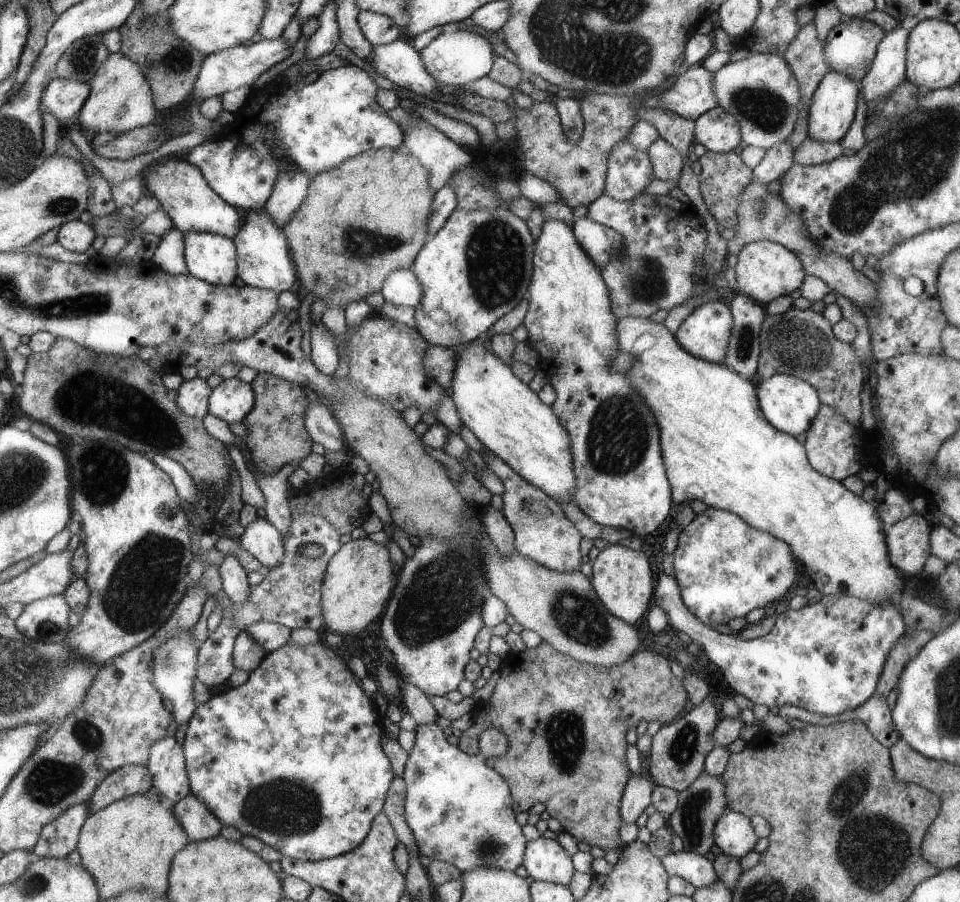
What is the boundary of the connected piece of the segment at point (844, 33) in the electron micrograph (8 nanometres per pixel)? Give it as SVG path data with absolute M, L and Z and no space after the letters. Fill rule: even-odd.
M859 18L841 19L825 36L822 42L822 53L826 66L831 71L848 76L851 80L861 80L868 72L876 46L884 38L884 31L877 23Z

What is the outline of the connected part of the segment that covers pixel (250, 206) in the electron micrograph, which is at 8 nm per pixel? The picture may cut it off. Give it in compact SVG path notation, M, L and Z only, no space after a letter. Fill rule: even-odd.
M347 63L335 69L323 71L315 81L311 82L311 84L307 84L307 86L303 86L303 88L301 87L295 90L295 88L293 88L294 83L296 82L290 82L288 80L280 82L273 81L262 89L254 90L245 101L245 104L242 104L241 111L235 115L235 120L231 125L227 125L224 128L224 134L216 135L213 139L203 141L199 145L189 148L186 161L200 170L200 173L204 175L204 178L208 181L208 185L216 191L217 195L220 195L221 200L236 207L242 213L247 210L261 210L272 192L272 186L275 184L276 178L279 177L280 170L283 169L285 165L293 163L302 171L305 171L309 178L311 178L315 173L332 169L334 166L343 164L348 158L369 149L380 149L381 147L401 149L403 141L402 130L399 125L393 122L393 119L387 117L385 111L379 107L379 104L375 101L375 92L377 92L378 87L367 71Z

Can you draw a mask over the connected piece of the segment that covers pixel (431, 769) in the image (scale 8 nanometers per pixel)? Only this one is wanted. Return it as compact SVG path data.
M435 723L415 728L415 741L403 767L400 777L405 783L404 817L411 829L419 854L432 861L449 863L460 872L475 867L491 867L514 871L521 864L525 838L509 806L508 783L496 770L489 767L484 759L477 755L468 755L457 745L445 741L446 733Z

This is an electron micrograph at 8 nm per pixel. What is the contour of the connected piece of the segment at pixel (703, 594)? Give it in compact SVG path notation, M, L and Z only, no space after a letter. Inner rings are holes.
M709 506L682 528L672 554L673 577L680 588L681 600L705 626L728 624L731 619L743 618L753 608L763 608L779 598L795 578L795 556L791 556L786 542L745 526L743 519L732 512L713 510Z

